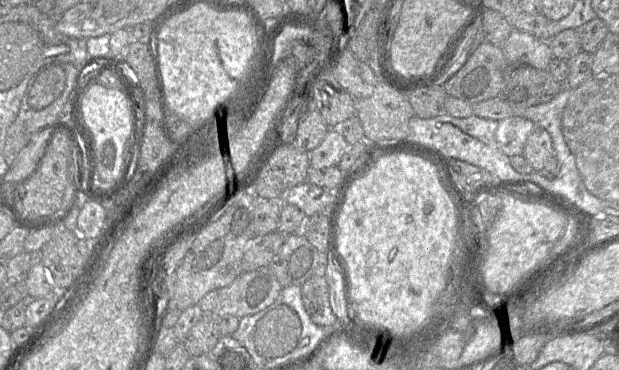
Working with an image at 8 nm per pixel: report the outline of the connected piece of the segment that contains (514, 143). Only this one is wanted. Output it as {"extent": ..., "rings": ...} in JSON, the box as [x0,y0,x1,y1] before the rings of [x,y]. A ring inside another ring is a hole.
{"extent":[495,115,536,157],"rings":[[[512,115],[499,121],[495,138],[500,149],[509,157],[522,155],[527,138],[535,129],[536,125],[531,120]]]}

